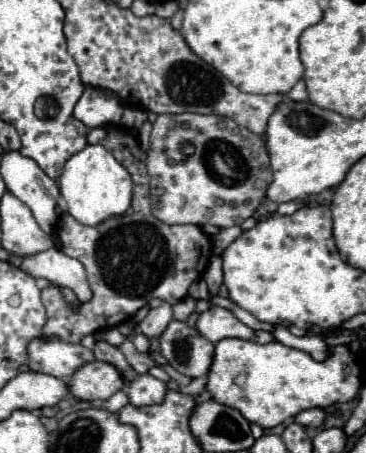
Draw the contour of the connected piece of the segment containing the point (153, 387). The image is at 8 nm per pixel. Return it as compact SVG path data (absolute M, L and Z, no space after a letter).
M145 373L129 383L127 393L129 393L131 405L135 405L135 407L155 405L155 403L163 403L165 393L167 393L167 385L155 377L151 377L149 373Z

